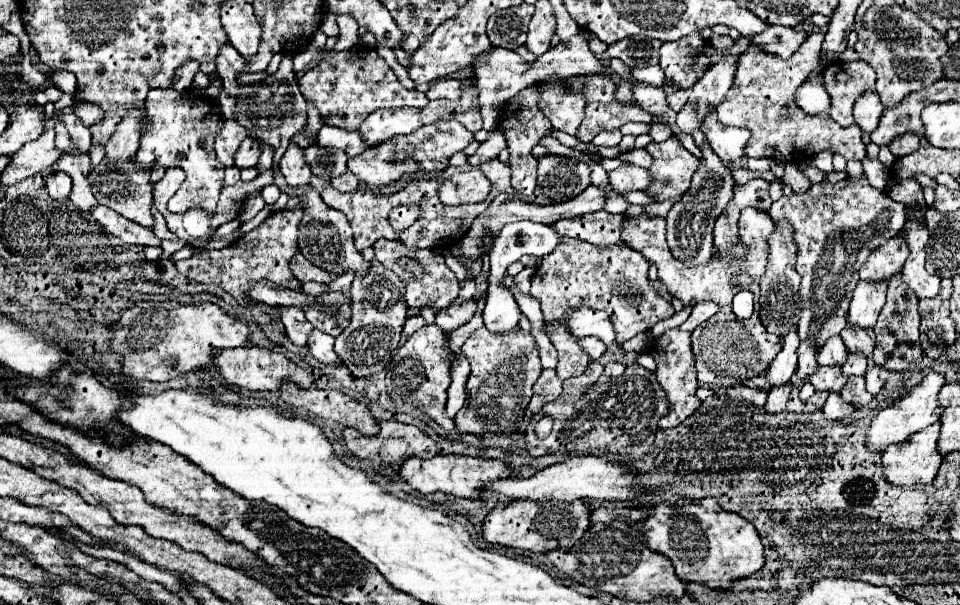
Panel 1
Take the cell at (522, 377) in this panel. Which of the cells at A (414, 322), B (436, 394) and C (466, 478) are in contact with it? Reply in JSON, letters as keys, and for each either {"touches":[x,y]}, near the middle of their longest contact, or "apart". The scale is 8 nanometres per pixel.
{"A":"apart","B":{"touches":[468,337]},"C":"apart"}

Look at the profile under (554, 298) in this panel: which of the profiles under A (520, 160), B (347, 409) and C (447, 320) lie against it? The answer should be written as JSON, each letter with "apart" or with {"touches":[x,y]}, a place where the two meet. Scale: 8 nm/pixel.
{"A":"apart","B":"apart","C":"apart"}

